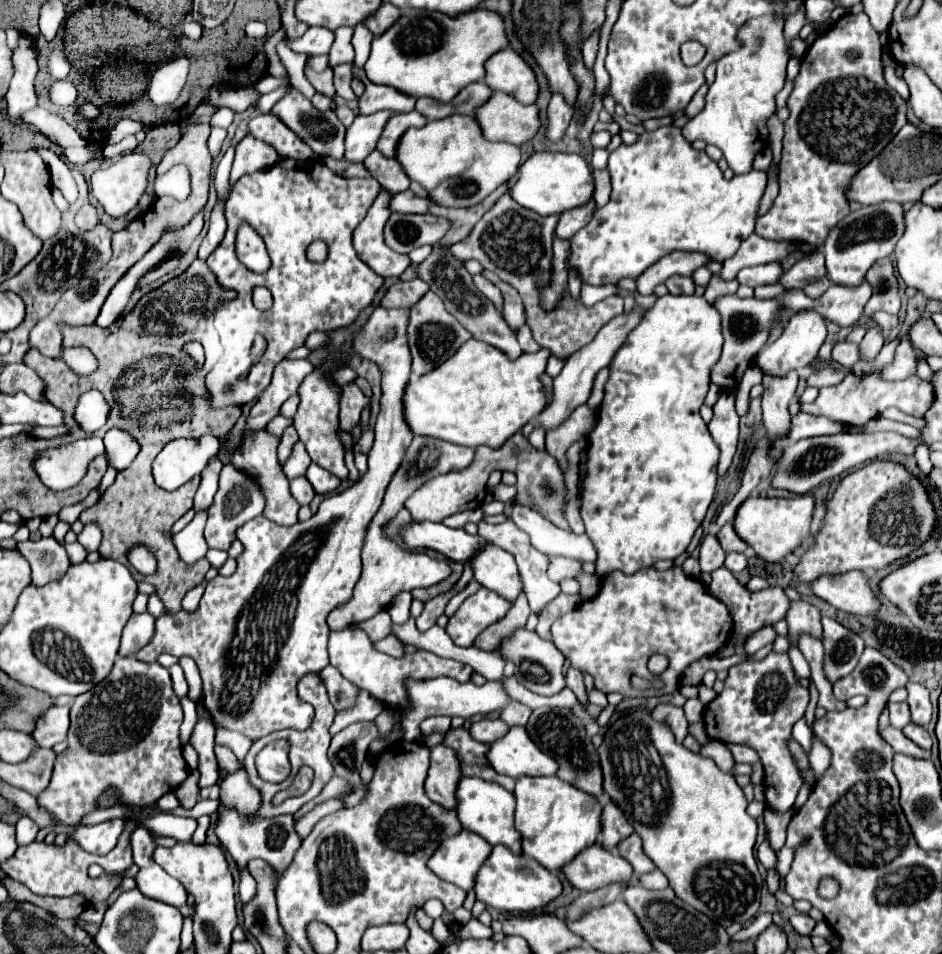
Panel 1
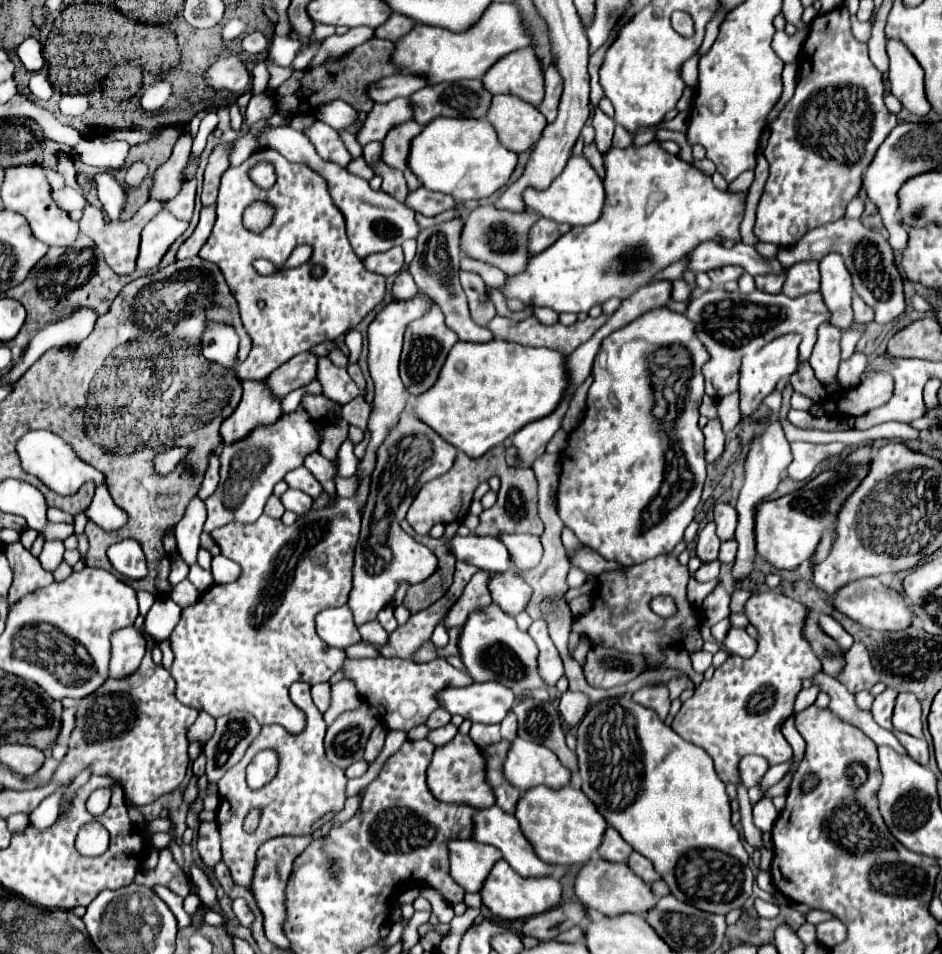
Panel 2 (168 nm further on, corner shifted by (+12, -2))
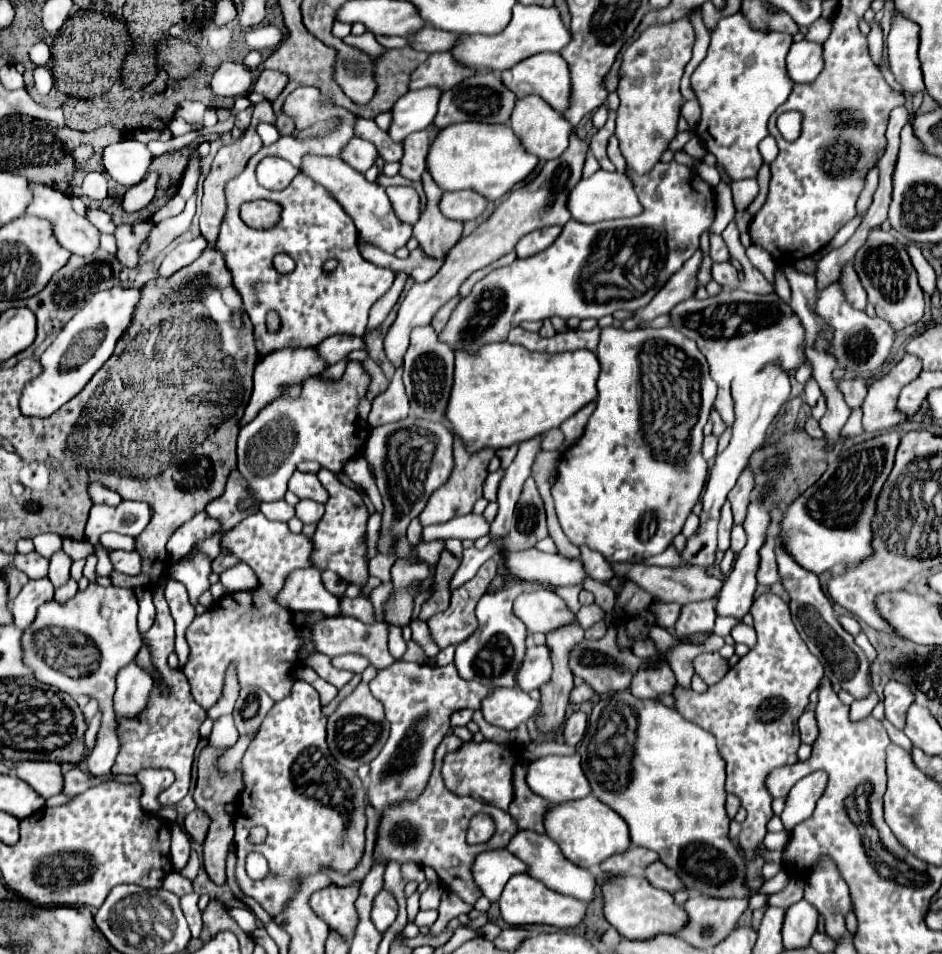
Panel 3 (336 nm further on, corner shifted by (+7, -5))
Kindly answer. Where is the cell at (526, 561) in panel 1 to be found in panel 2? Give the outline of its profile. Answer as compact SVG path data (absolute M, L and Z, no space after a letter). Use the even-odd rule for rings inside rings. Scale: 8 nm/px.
M502 534L500 540L506 544L512 560L514 560L514 568L518 568L518 570L534 568L542 558L542 544L540 544L538 536Z

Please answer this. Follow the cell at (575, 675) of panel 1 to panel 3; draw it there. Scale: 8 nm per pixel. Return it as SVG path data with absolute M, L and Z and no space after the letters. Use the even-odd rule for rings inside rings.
M575 711L567 721L565 721L565 729L563 729L563 737L569 745L577 745L587 729L587 715L583 711Z

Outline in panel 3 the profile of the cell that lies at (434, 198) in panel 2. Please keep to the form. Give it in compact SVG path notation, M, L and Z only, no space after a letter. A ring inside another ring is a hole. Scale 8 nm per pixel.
M453 191L443 193L439 201L439 211L453 221L469 221L477 219L487 207L487 201L481 195L475 195L475 191Z

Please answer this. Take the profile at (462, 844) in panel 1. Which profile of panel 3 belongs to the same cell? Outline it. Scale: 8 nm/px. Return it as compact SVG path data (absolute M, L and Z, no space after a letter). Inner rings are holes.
M507 849L483 851L471 865L473 881L489 901L497 901L505 883L515 873L525 873L525 863Z

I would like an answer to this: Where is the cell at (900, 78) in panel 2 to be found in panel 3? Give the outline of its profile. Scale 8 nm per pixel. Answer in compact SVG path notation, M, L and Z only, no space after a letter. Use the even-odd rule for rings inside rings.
M895 13L891 33L887 37L889 49L887 57L895 81L903 87L903 93L909 95L925 91L921 63L917 57L917 45L919 45L919 27L913 21Z

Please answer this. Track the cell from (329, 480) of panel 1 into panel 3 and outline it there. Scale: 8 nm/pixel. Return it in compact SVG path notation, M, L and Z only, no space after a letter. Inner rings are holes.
M295 471L289 479L289 491L293 491L299 499L313 499L317 503L327 501L327 491L313 473L301 473Z

